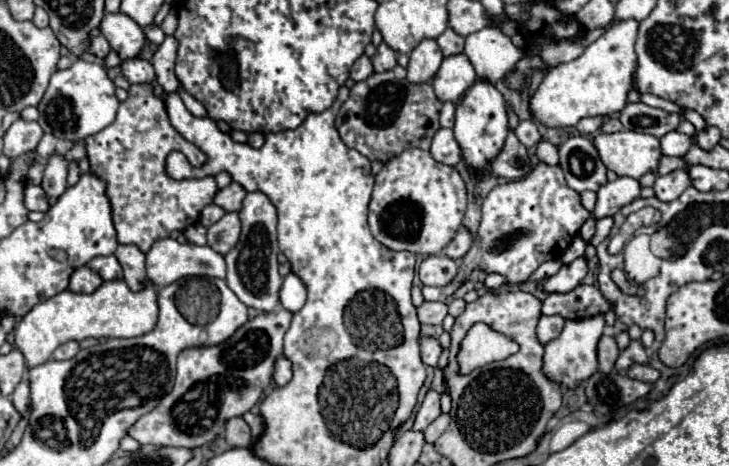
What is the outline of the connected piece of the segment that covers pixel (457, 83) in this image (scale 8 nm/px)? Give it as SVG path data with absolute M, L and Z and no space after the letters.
M453 54L443 58L441 68L433 76L431 84L439 100L457 102L475 80L477 80L477 74L469 58L465 58L465 54Z

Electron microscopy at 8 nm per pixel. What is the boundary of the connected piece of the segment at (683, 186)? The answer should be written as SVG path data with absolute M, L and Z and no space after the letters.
M675 170L673 174L657 176L657 180L653 184L655 196L663 202L677 200L689 186L691 186L691 178L689 178L687 170Z

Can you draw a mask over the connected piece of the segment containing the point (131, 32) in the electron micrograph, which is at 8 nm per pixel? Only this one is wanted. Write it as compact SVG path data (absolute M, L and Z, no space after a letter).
M123 12L105 14L99 24L99 30L109 40L111 48L121 56L121 60L139 56L145 44L145 34L141 26Z

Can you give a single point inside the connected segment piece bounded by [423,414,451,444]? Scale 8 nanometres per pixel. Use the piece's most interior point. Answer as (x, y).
(437, 427)

